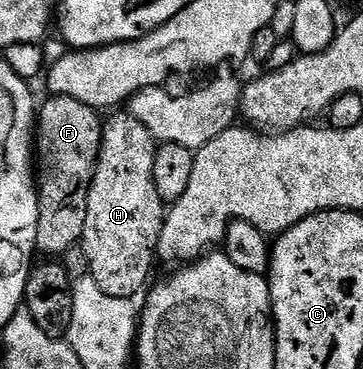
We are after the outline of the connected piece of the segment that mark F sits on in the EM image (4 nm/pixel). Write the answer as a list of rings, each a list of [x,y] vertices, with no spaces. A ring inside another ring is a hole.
[[[56,95],[47,98],[47,103],[41,104],[40,110],[36,115],[36,198],[38,200],[38,236],[34,242],[35,248],[39,252],[42,251],[46,257],[61,257],[70,246],[76,246],[80,243],[82,234],[84,233],[84,221],[86,220],[86,202],[88,201],[88,193],[90,192],[90,176],[94,174],[94,162],[98,159],[99,145],[102,143],[102,124],[103,116],[95,108],[84,105],[84,101],[76,101],[72,97],[64,97]]]

